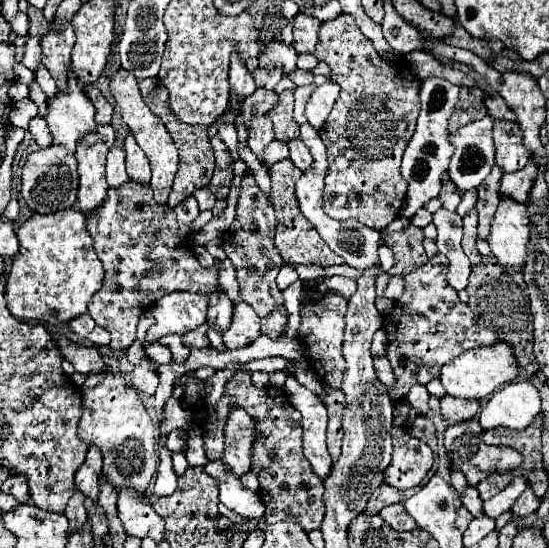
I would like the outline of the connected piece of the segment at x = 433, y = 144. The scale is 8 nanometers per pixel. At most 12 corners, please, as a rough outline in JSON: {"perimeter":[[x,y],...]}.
{"perimeter":[[422,80],[422,112],[404,152],[402,218],[440,194],[454,148],[460,86]]}

